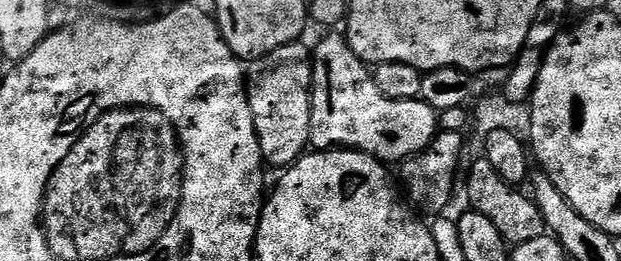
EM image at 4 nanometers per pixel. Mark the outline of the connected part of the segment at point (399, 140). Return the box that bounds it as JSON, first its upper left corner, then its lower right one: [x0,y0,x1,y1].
[311,37,438,163]

